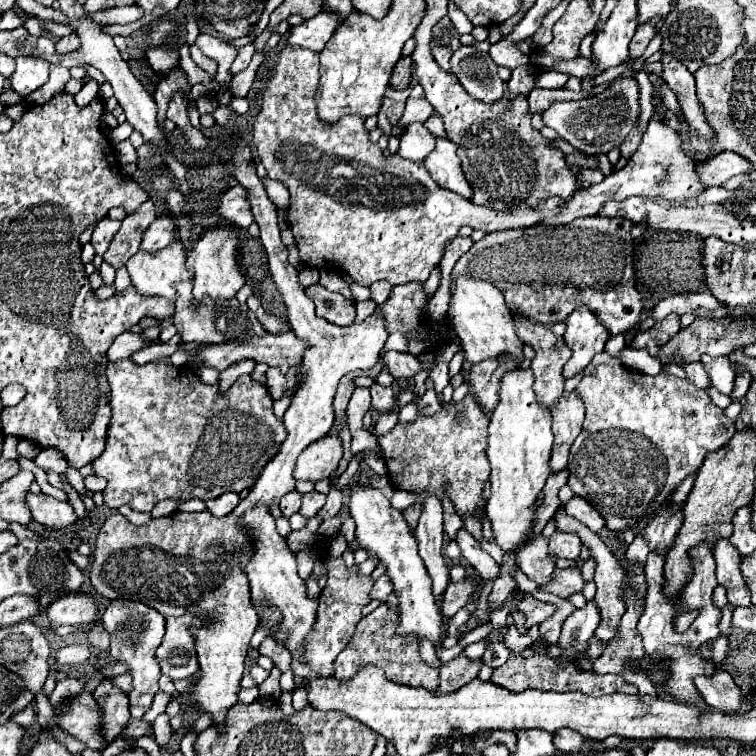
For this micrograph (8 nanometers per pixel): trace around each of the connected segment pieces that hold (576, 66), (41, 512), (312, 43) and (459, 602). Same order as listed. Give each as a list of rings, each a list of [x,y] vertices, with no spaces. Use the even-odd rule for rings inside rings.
[[[574,58],[574,60],[558,60],[554,64],[554,70],[558,72],[566,72],[566,74],[572,74],[572,76],[586,76],[586,74],[598,74],[598,70],[586,60],[586,58]]]
[[[28,492],[26,504],[32,510],[32,518],[38,524],[44,524],[50,528],[62,528],[62,526],[68,526],[68,524],[78,520],[70,502],[60,502],[60,500],[46,496],[42,492],[40,494]]]
[[[320,12],[314,18],[304,20],[298,26],[292,26],[288,30],[288,44],[290,46],[302,46],[314,52],[320,52],[324,48],[324,44],[330,40],[332,32],[336,30],[336,16],[332,16],[332,12]]]
[[[466,578],[458,584],[448,584],[448,588],[444,590],[442,598],[440,598],[440,612],[444,618],[452,618],[470,598],[470,594],[476,590],[474,580]]]

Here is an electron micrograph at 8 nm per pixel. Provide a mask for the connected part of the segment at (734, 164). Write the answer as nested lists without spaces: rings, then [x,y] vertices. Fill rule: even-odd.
[[[720,152],[718,156],[710,158],[700,170],[700,180],[710,186],[724,186],[732,176],[752,172],[752,162],[736,152]]]

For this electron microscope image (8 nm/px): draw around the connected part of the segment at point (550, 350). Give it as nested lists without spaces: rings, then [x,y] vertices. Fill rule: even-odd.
[[[514,316],[514,320],[516,320],[516,332],[518,332],[520,340],[522,340],[522,342],[528,342],[528,344],[536,350],[536,356],[534,356],[532,366],[530,366],[532,372],[534,372],[534,378],[536,378],[536,382],[534,382],[536,400],[538,400],[538,404],[544,406],[546,410],[552,410],[552,408],[558,404],[558,400],[560,400],[560,396],[562,396],[562,392],[564,392],[562,366],[566,364],[566,360],[568,360],[568,356],[570,356],[570,350],[568,350],[568,346],[564,344],[562,338],[556,338],[556,336],[552,334],[550,328],[546,328],[546,326],[542,326],[542,324],[532,324],[530,320],[520,320],[520,318],[516,318],[516,316]]]

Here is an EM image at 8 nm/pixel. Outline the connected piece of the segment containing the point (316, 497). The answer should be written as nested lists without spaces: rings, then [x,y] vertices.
[[[308,492],[308,494],[304,494],[300,514],[306,516],[306,518],[316,516],[316,512],[324,506],[324,500],[326,500],[326,496],[324,496],[324,494],[318,494],[318,492]]]

